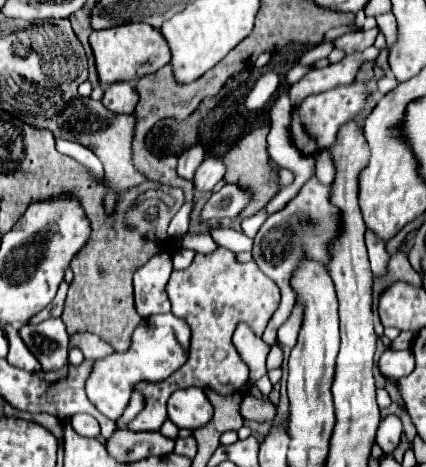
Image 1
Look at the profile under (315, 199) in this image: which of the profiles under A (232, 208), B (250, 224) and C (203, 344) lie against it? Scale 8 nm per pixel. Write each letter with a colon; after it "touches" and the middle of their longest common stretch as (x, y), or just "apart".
A: apart
B: touches (260, 226)
C: touches (278, 289)

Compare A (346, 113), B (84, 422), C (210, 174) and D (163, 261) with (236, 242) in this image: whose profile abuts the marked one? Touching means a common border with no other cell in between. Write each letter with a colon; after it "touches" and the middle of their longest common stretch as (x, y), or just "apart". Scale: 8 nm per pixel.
A: apart
B: apart
C: apart
D: apart

